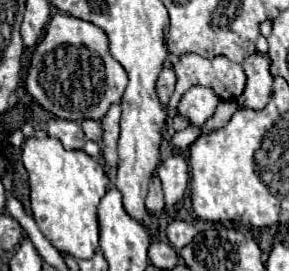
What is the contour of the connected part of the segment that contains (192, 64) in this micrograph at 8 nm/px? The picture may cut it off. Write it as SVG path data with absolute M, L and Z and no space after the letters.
M183 55L177 65L173 65L177 73L177 87L167 103L169 109L177 109L185 91L195 85L211 87L221 99L239 99L245 89L245 71L239 63L229 61L227 57L205 59L201 55Z

